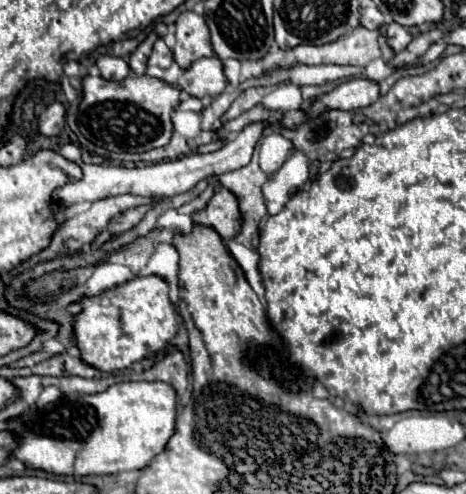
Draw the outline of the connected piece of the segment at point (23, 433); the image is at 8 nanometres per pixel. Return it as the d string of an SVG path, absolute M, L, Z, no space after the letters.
M124 381L104 393L72 395L42 409L28 409L10 427L20 443L10 455L54 475L112 475L144 469L174 435L178 395L168 383Z

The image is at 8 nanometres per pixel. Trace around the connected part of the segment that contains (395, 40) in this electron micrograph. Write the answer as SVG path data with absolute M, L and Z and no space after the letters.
M390 23L386 35L388 35L388 41L390 41L390 45L392 45L392 49L394 49L396 53L402 51L402 49L406 49L406 45L408 45L408 43L412 41L412 37L414 37L408 27L402 27L402 25L398 25L398 23Z

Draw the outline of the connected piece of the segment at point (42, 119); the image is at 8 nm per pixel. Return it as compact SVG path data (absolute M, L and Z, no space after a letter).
M54 101L38 115L38 129L46 137L56 137L60 135L62 127L64 127L64 107L58 101Z

